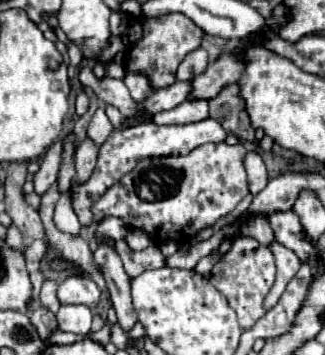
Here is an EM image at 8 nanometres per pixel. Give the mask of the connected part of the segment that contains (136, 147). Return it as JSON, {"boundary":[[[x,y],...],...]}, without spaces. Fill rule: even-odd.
{"boundary":[[[205,119],[199,123],[189,123],[189,125],[155,125],[151,121],[143,121],[137,125],[125,125],[121,129],[113,129],[107,141],[101,145],[101,153],[97,159],[97,167],[93,169],[91,177],[83,183],[73,183],[71,185],[71,199],[73,199],[73,211],[77,213],[81,225],[91,225],[93,223],[93,213],[91,207],[93,203],[123,175],[135,169],[137,161],[145,157],[167,157],[167,155],[187,155],[195,147],[203,143],[221,143],[225,141],[227,133],[215,119]]]}

